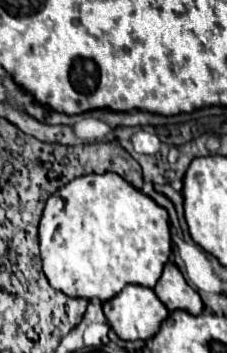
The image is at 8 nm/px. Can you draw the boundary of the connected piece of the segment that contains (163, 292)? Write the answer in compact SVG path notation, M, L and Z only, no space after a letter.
M166 264L158 284L154 286L154 292L168 310L186 310L196 316L204 308L198 292L186 284L176 264Z

